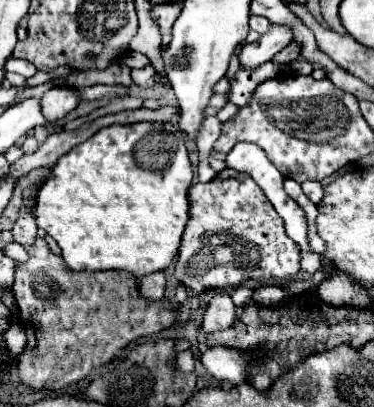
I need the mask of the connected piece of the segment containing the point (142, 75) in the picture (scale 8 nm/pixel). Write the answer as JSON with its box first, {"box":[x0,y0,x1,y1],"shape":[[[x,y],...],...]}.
{"box":[130,65,159,87],"shape":[[[151,65],[143,68],[132,68],[130,71],[132,83],[141,87],[151,87],[159,80],[159,76]]]}

